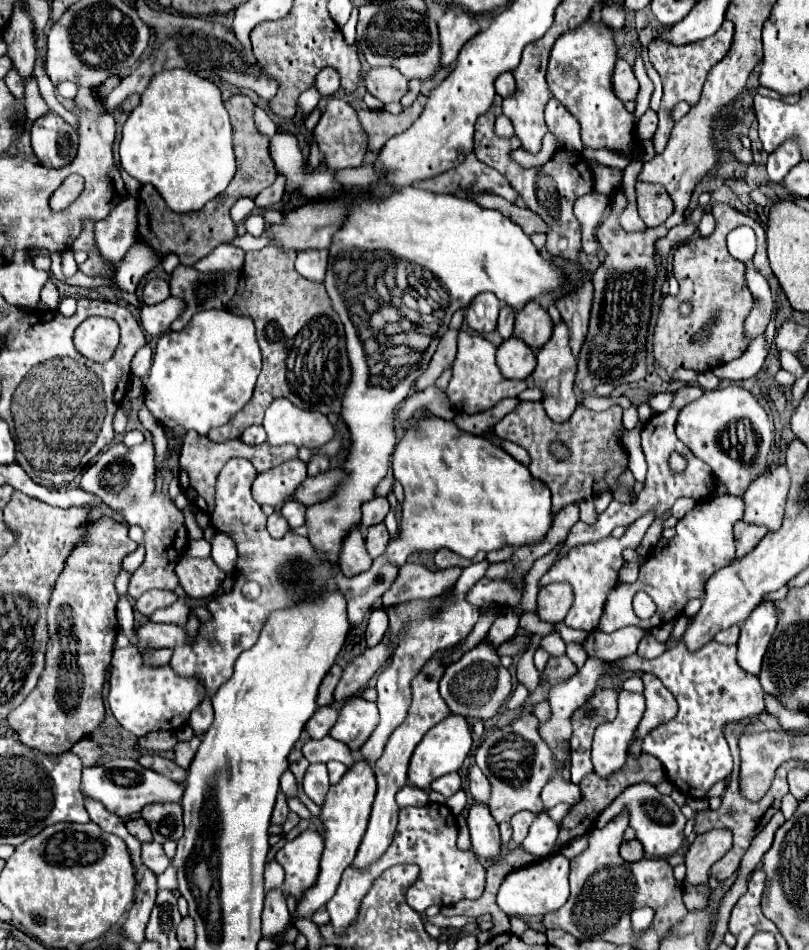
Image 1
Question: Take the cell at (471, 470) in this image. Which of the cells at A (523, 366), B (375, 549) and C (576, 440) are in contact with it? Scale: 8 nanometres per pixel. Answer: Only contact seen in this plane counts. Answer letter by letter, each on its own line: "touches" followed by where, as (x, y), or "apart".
A: apart
B: touches (386, 547)
C: touches (543, 483)

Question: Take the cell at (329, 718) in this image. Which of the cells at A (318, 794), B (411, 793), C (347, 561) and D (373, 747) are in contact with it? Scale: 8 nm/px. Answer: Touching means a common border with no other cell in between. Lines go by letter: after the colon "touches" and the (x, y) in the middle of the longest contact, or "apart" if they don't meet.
A: apart
B: apart
C: apart
D: apart

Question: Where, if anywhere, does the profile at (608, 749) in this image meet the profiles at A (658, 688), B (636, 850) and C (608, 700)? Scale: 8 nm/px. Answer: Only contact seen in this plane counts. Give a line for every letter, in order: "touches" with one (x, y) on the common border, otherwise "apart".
A: touches (638, 723)
B: apart
C: touches (599, 725)

